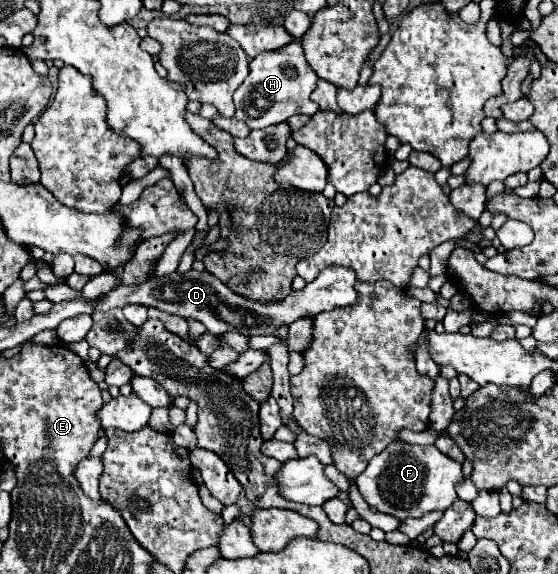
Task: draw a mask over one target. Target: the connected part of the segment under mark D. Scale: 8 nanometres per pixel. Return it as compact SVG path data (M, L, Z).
M329 266L325 268L313 282L309 282L303 290L291 292L283 302L253 302L247 300L245 296L235 294L229 290L219 278L215 278L209 272L197 272L189 270L185 274L173 272L165 278L149 278L143 284L135 286L119 286L117 290L109 292L101 300L95 302L95 310L111 310L111 308L123 308L127 304L141 304L141 306L153 306L157 310L177 314L181 318L195 318L205 324L205 328L219 336L229 330L237 330L239 334L245 336L255 336L255 334L273 334L275 328L281 324L291 324L303 316L315 316L325 310L333 310L335 306L351 306L357 302L357 292L353 284L357 282L355 272L351 268L343 266Z

